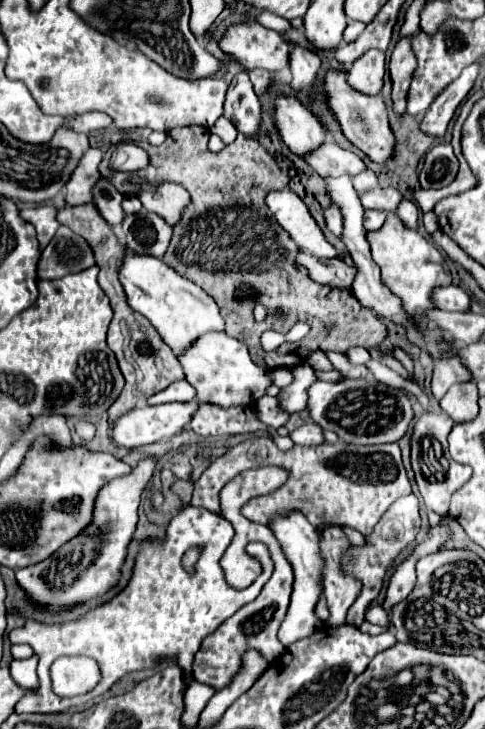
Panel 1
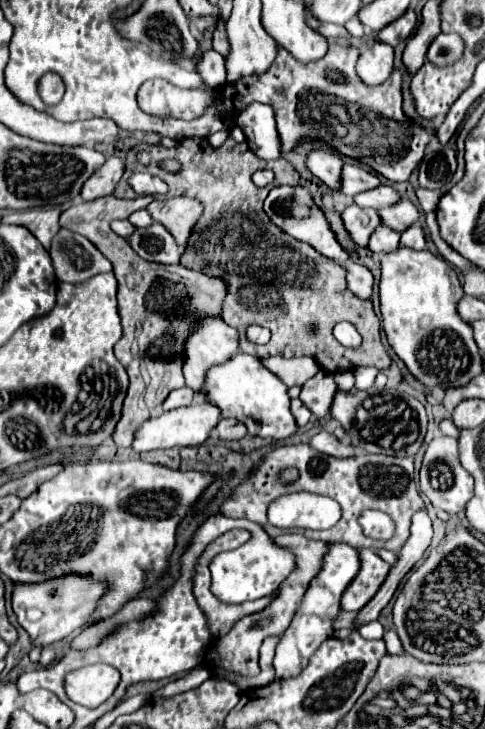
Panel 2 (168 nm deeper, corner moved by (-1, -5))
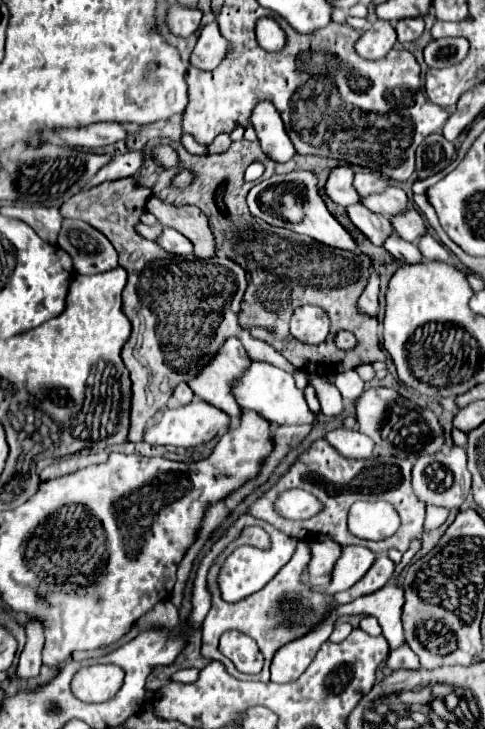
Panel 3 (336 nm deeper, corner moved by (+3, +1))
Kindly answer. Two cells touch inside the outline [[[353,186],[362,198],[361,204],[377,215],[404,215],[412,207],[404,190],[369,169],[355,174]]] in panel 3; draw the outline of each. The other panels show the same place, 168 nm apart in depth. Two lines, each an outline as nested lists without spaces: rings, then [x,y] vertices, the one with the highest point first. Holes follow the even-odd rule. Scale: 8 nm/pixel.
[[[369,169],[362,170],[355,174],[353,178],[353,186],[361,198],[371,195],[379,195],[379,193],[387,191],[392,182],[388,179],[380,177],[380,174],[369,171]]]
[[[392,183],[387,191],[379,195],[362,198],[361,204],[377,215],[394,217],[404,215],[404,212],[411,209],[412,206],[408,204],[408,200],[404,190]]]

